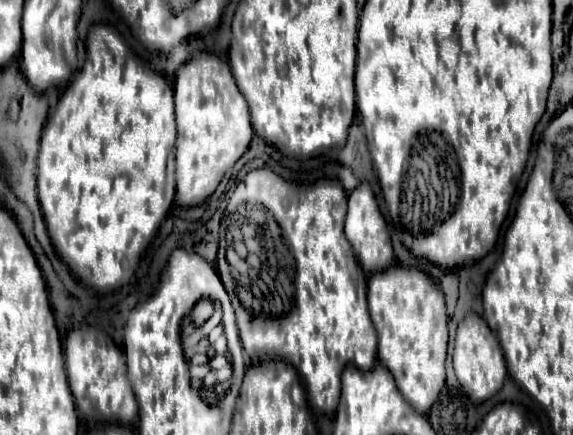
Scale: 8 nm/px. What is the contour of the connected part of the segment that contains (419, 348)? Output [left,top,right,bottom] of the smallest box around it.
[367,267,447,415]

